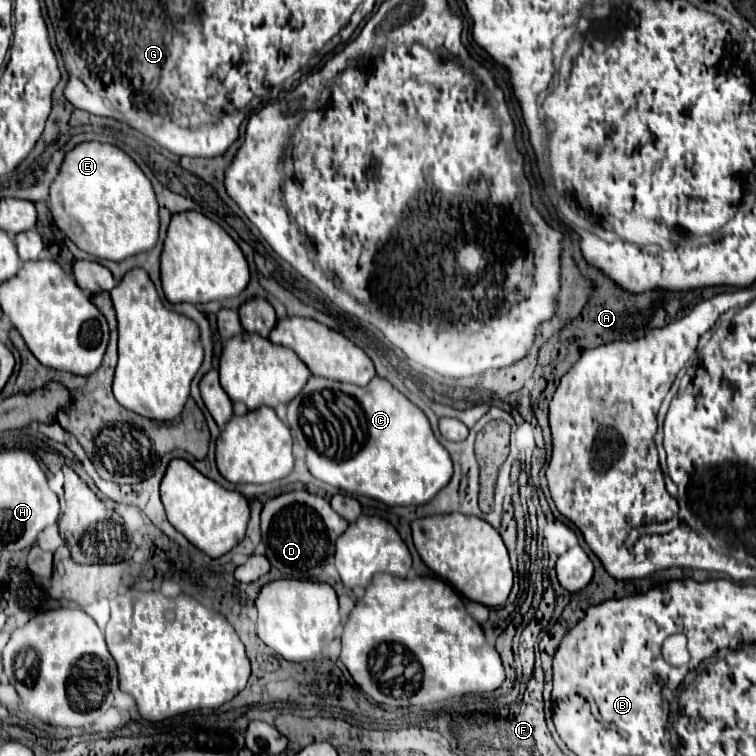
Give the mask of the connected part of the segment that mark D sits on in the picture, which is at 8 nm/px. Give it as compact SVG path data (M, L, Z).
M290 491L282 493L270 501L266 501L262 509L262 541L266 545L266 557L270 559L272 567L276 567L288 579L306 579L318 581L330 557L334 557L334 543L346 531L348 521L342 519L328 503L328 499L308 493L308 491Z

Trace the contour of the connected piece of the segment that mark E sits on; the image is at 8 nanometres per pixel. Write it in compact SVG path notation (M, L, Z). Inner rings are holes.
M88 141L66 153L50 185L50 213L78 249L110 261L148 251L158 241L158 203L148 177L114 145Z

